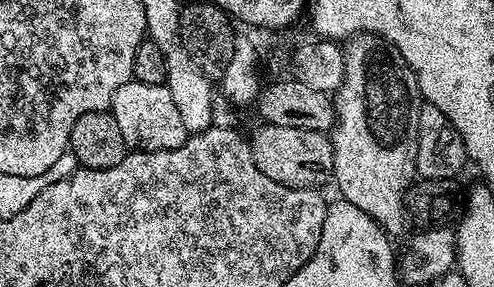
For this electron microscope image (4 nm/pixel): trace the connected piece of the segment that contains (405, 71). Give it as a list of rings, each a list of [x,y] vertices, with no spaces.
[[[353,35],[342,48],[345,75],[340,87],[334,92],[336,122],[330,132],[334,149],[332,179],[340,190],[339,198],[345,199],[350,205],[358,205],[362,213],[378,221],[389,237],[397,237],[404,231],[404,222],[409,222],[406,196],[417,178],[418,113],[422,102],[418,81],[403,57],[376,35]]]

